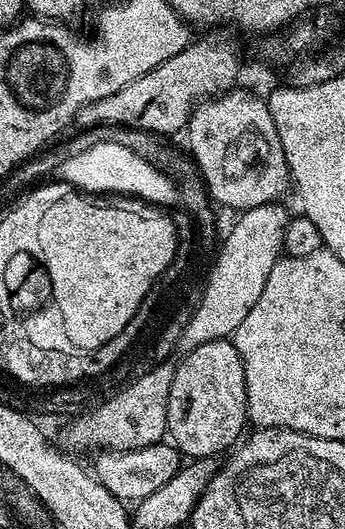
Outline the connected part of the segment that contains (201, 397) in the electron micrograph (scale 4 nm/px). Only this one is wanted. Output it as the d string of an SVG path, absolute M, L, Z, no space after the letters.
M228 339L202 343L179 359L180 366L178 364L175 366L170 383L167 436L171 444L175 445L185 458L219 458L220 453L227 454L241 440L240 432L243 431L244 424L249 424L250 421L250 406L246 395L246 375L242 359L238 355L235 344Z

